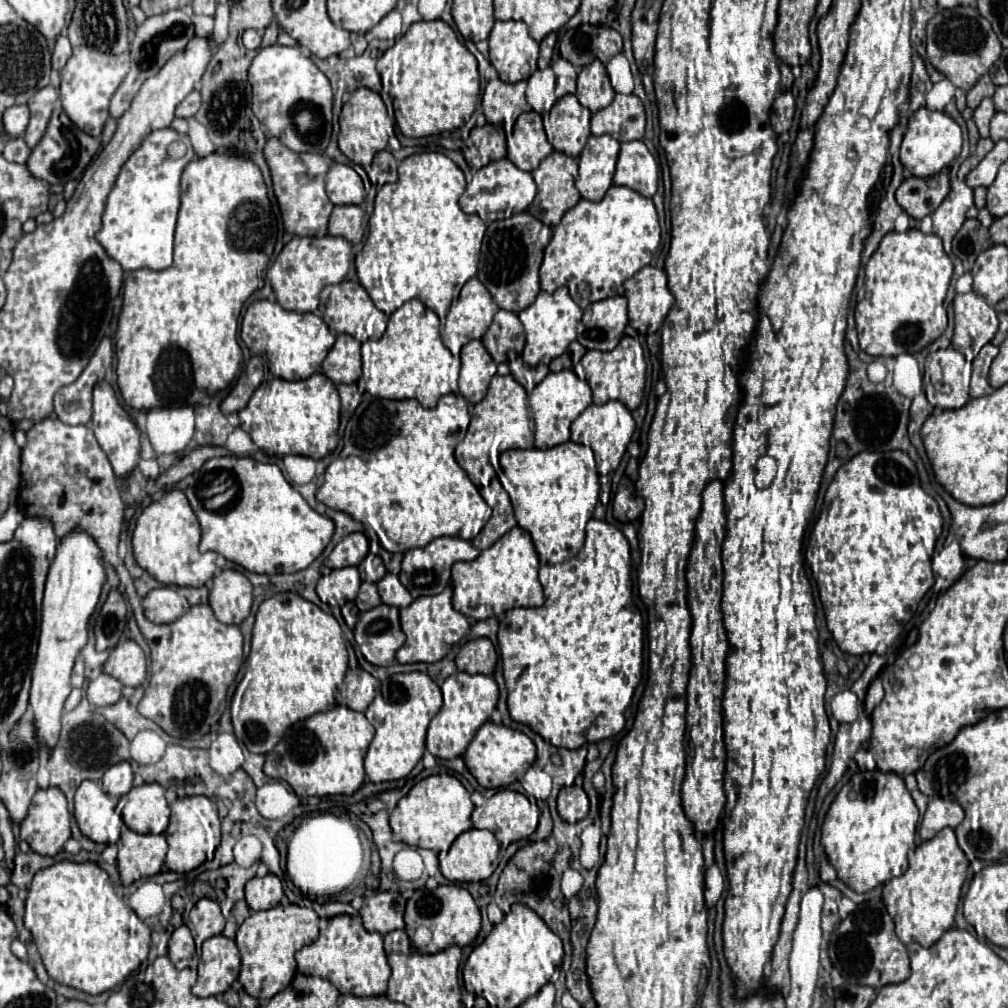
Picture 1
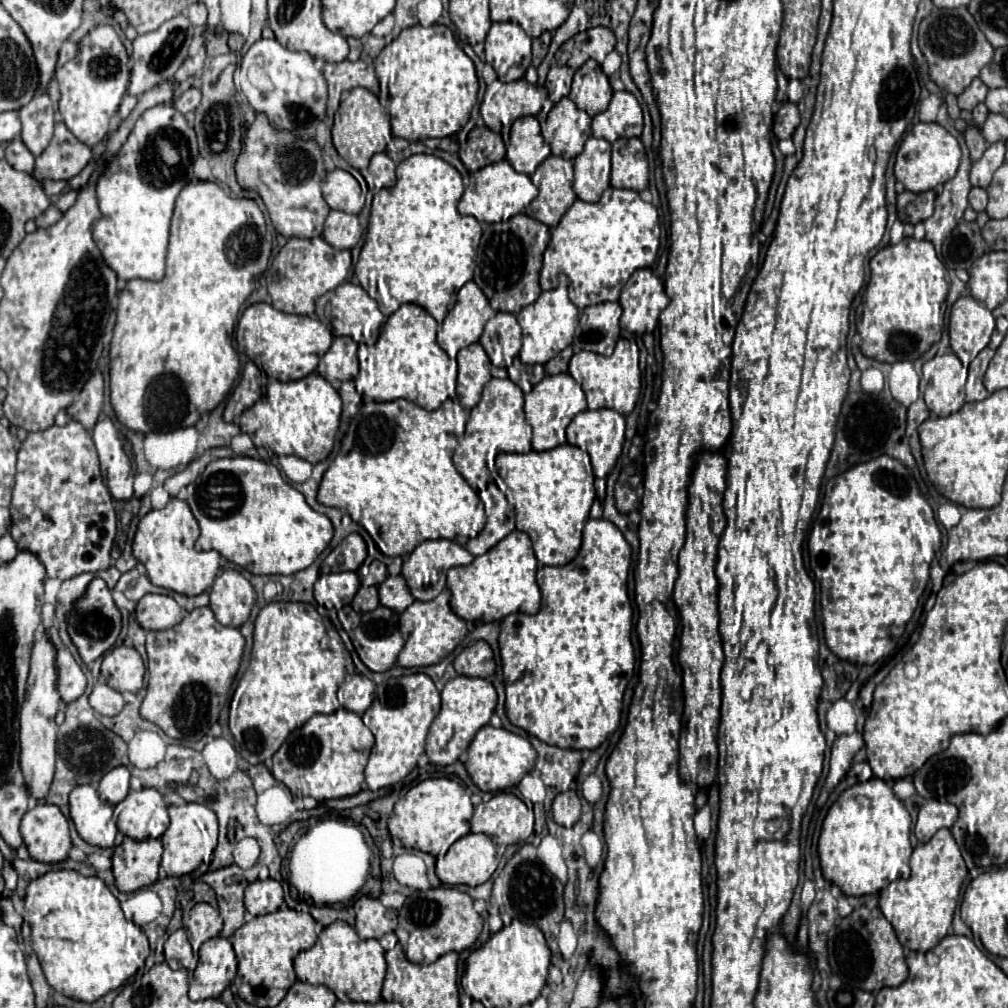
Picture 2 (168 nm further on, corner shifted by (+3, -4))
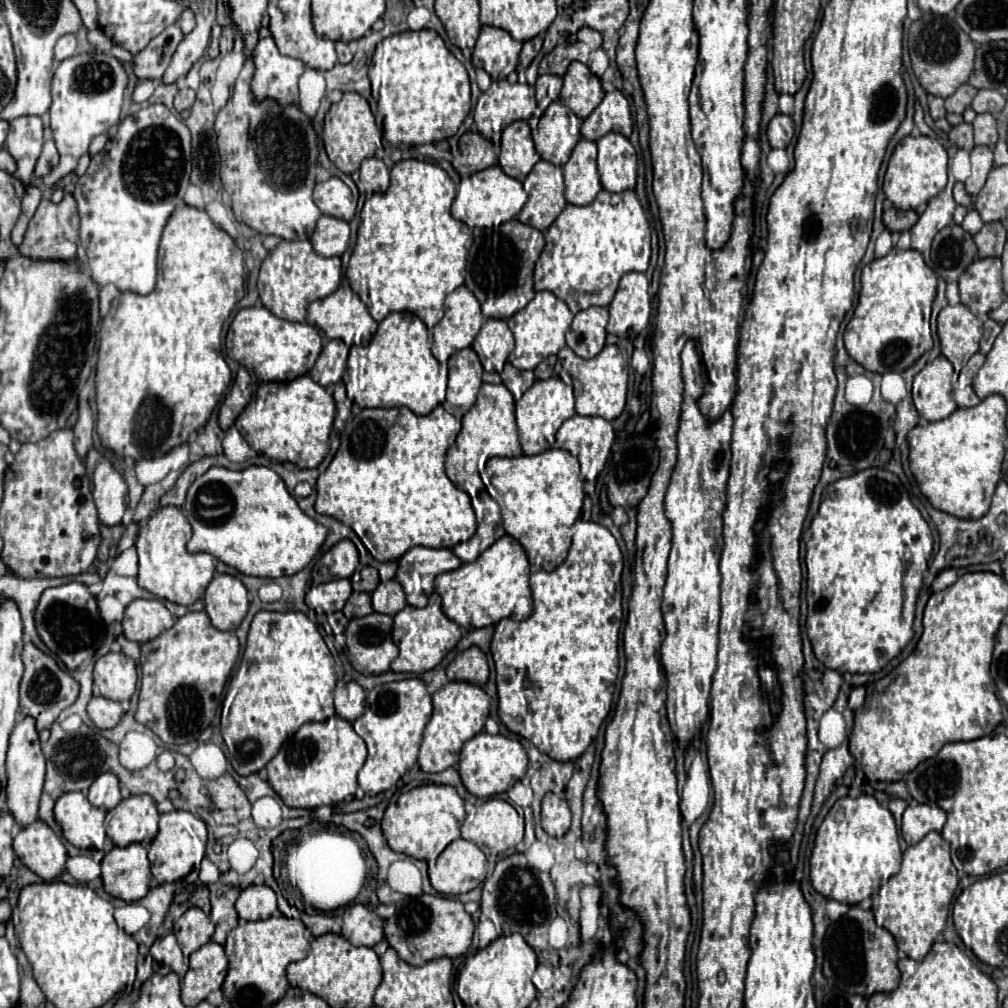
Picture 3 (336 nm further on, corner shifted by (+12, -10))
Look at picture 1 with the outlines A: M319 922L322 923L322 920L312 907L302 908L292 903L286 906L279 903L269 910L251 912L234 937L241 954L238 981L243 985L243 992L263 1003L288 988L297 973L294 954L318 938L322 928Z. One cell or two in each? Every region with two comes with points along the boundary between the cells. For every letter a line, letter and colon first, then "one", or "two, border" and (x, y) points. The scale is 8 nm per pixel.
A: one

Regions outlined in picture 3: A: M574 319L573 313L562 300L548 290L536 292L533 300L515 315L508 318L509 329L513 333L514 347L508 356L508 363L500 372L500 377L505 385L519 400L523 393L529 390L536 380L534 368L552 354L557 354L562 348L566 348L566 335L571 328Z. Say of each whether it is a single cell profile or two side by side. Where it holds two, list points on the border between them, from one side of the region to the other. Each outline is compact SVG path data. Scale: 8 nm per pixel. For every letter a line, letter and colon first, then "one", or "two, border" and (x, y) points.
A: two, border (508, 363), (510, 362), (515, 367), (521, 369), (533, 371)

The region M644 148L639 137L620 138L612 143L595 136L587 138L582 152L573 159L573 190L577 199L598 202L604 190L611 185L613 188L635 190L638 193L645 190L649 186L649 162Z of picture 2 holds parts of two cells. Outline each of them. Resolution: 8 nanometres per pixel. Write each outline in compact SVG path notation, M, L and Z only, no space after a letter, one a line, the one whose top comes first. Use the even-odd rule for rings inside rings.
M595 136L587 138L582 152L573 159L573 190L577 199L584 200L584 202L598 202L604 190L611 186L611 150L611 143L603 138L596 138Z
M639 137L620 138L611 143L611 180L613 188L642 192L648 185L649 162Z

